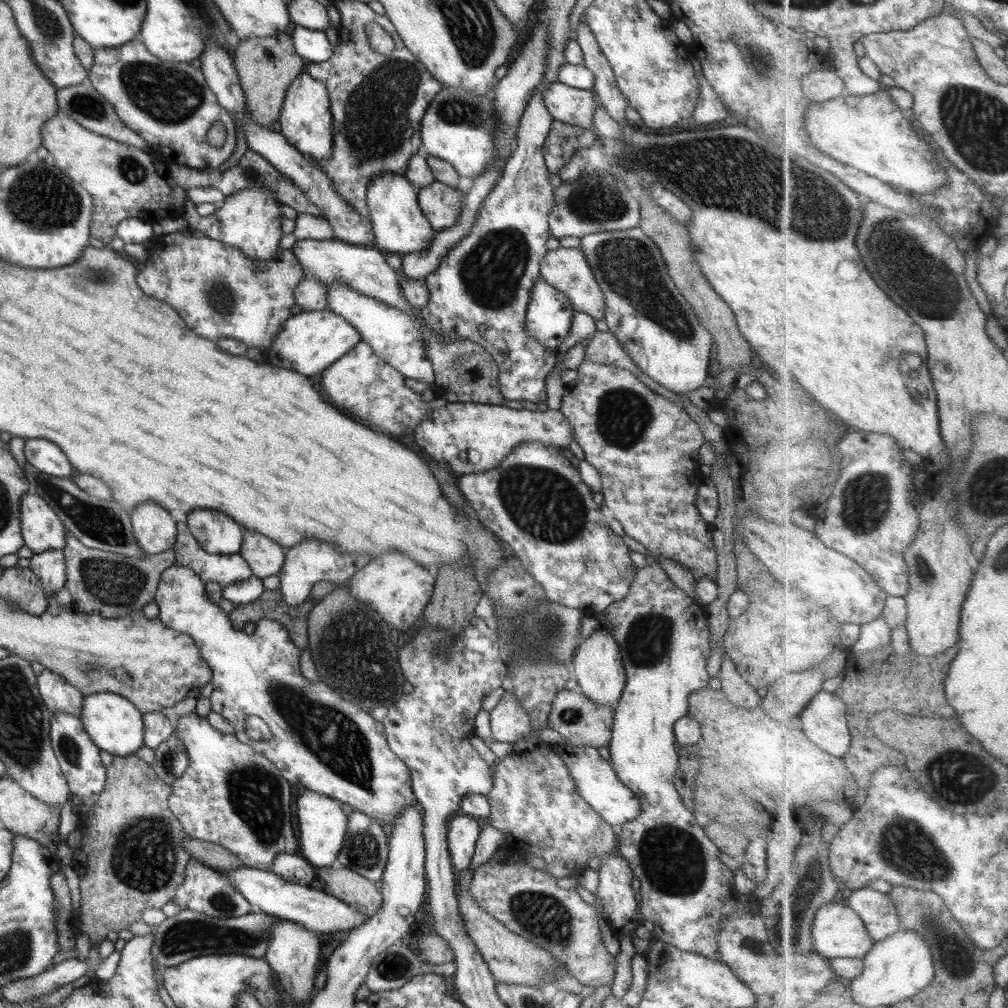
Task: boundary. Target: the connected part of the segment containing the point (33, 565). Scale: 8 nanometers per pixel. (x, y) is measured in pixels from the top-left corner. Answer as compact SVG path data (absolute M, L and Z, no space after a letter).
M63 549L34 553L30 557L29 567L36 573L50 598L65 585L66 565Z

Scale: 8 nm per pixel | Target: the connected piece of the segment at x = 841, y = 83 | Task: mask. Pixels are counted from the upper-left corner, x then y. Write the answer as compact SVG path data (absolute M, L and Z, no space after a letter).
M834 68L818 72L807 70L802 81L804 93L812 101L824 102L848 94L845 79Z

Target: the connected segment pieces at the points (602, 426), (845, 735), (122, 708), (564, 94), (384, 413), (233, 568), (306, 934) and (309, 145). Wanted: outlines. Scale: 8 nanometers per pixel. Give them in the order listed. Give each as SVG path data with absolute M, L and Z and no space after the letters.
M588 361L582 362L576 369L578 376L568 384L566 390L570 390L570 394L566 394L566 398L562 398L562 410L559 411L566 416L574 429L573 435L575 441L582 447L587 460L600 473L602 481L602 493L604 502L611 512L614 512L616 520L619 520L625 530L626 535L643 544L648 550L654 554L669 558L677 563L687 566L690 570L699 568L706 578L714 579L717 571L717 554L715 551L713 534L710 523L706 522L702 515L695 507L697 497L697 488L707 479L700 474L700 465L698 461L699 448L705 440L705 436L699 427L699 424L685 411L684 407L676 406L674 402L652 392L652 390L638 380L638 377L628 370L618 368L612 365L592 363Z
M824 689L801 714L799 725L812 742L826 752L845 758L853 745L848 703Z
M100 692L85 695L82 701L81 721L91 741L112 755L132 755L143 745L143 714L133 702L118 694Z
M556 81L542 91L542 100L553 119L582 128L594 127L592 117L598 106L594 91Z
M363 341L322 372L320 386L336 408L379 433L398 436L412 433L431 413L428 402L422 398L423 394L406 386L406 377L374 354Z
M186 521L177 522L177 537L173 544L175 564L193 570L202 582L217 582L220 586L245 581L252 576L249 564L236 554L210 554L192 536Z
M277 918L263 958L277 976L275 981L280 984L282 992L288 994L294 1004L302 1006L311 1001L312 991L316 989L314 982L318 973L318 961L321 960L320 954L320 940L314 931L298 926L294 921Z
M305 71L288 85L278 121L280 133L312 160L325 159L333 150L332 115L326 85Z

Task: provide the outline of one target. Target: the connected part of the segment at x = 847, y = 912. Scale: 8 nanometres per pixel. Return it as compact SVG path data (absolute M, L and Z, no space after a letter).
M834 901L822 906L817 912L813 932L815 938L815 952L822 954L830 960L836 958L862 958L874 950L876 942L870 934L869 926L862 915L850 905Z

